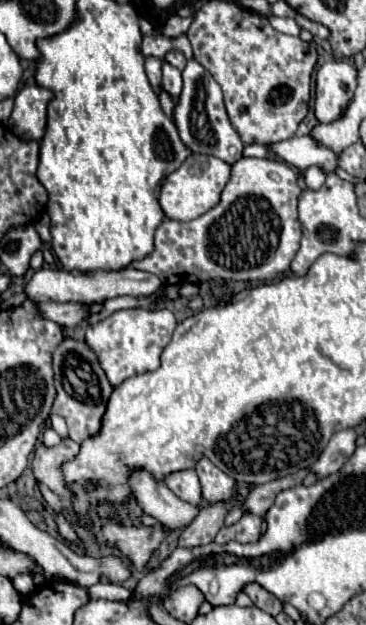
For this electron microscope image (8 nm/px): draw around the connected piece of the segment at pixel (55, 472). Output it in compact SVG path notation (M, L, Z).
M69 437L63 439L55 447L45 447L41 443L35 449L35 457L33 457L33 475L35 475L35 479L45 483L59 497L71 499L71 491L65 489L63 475L59 471L59 463L63 463L63 459L73 459L77 455L77 451L79 451L79 443L71 441Z

